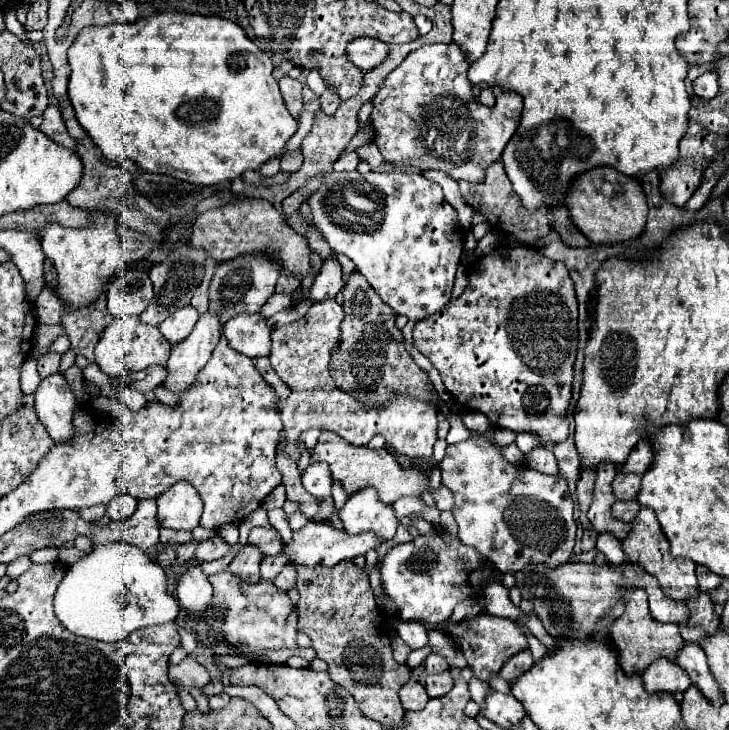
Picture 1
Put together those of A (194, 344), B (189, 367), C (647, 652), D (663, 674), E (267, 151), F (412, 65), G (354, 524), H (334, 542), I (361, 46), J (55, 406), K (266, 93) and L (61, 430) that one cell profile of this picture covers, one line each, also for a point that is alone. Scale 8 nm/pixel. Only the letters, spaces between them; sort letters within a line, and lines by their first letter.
A B
C
D
E K
F
G
H
I
J L

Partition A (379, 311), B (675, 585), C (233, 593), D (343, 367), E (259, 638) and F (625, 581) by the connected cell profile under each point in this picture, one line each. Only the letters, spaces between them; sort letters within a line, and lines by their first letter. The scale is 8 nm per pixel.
A D
B
C E
F

